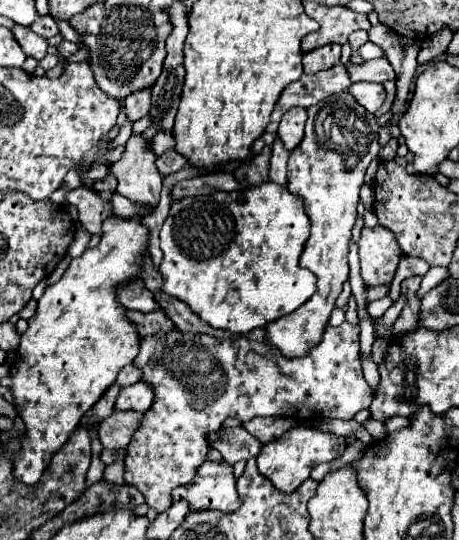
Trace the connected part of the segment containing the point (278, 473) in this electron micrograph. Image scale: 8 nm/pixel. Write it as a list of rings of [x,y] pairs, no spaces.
[[[298,425],[292,427],[288,433],[284,433],[280,439],[266,443],[258,453],[256,461],[258,461],[258,471],[264,477],[268,477],[276,489],[280,489],[282,493],[294,493],[310,477],[314,465],[340,457],[344,449],[346,449],[344,437],[312,429],[310,425]]]

